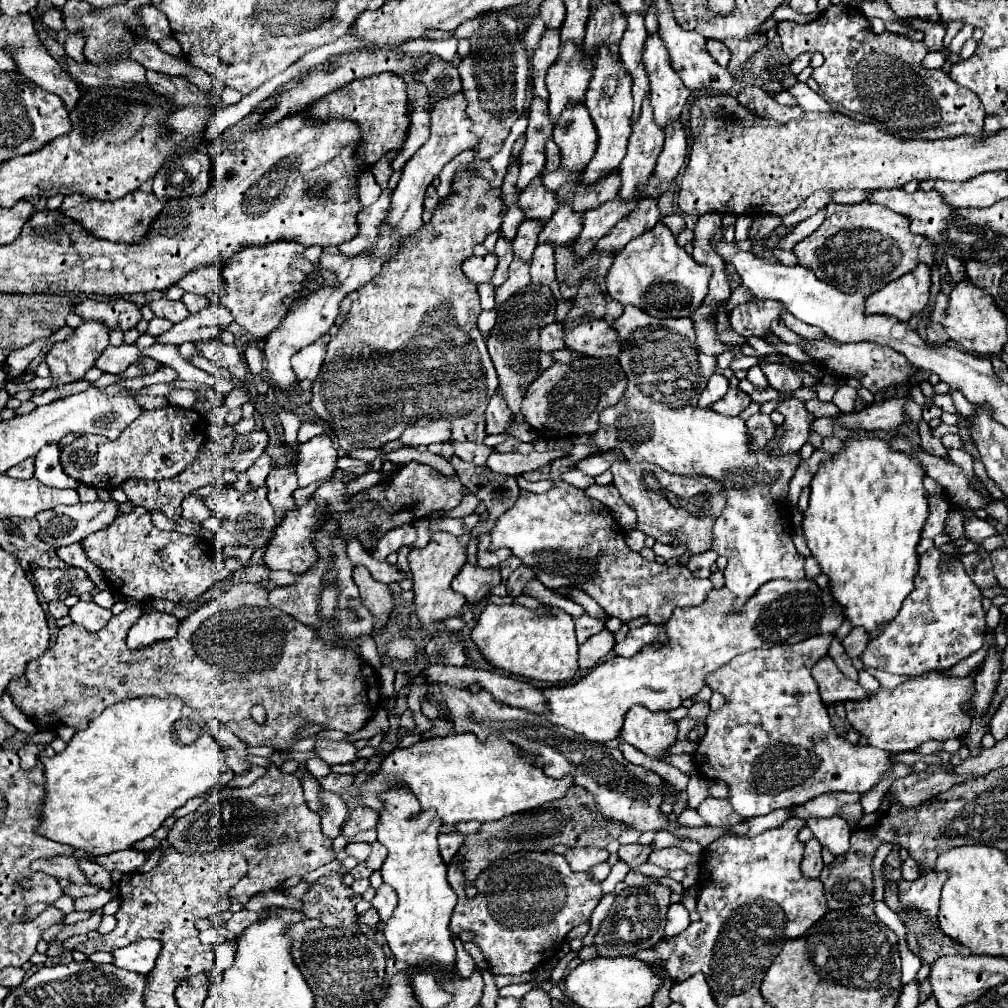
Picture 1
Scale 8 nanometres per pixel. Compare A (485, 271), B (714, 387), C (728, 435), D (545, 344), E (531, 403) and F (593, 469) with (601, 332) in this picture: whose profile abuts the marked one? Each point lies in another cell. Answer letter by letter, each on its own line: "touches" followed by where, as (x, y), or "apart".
A: apart
B: apart
C: touches (618, 339)
D: touches (562, 338)
E: touches (598, 357)
F: apart

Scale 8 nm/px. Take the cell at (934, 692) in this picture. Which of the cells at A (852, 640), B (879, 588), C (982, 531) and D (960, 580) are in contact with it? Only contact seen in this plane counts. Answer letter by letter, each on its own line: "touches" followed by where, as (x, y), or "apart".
A: apart
B: apart
C: apart
D: touches (926, 671)

